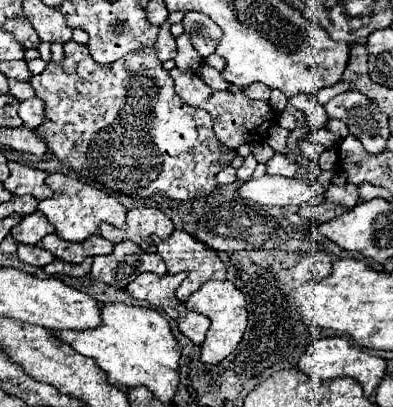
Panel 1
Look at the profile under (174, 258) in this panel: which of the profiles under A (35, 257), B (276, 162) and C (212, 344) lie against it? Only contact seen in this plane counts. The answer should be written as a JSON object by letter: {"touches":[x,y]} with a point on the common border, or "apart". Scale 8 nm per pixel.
{"A":"apart","B":"apart","C":{"touches":[203,285]}}

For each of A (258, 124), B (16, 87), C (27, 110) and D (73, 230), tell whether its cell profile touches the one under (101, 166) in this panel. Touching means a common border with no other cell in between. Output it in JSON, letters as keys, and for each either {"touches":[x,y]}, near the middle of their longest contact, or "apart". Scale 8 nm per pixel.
{"A":{"touches":[181,99]},"B":{"touches":[32,87]},"C":{"touches":[45,110]},"D":{"touches":[97,188]}}

